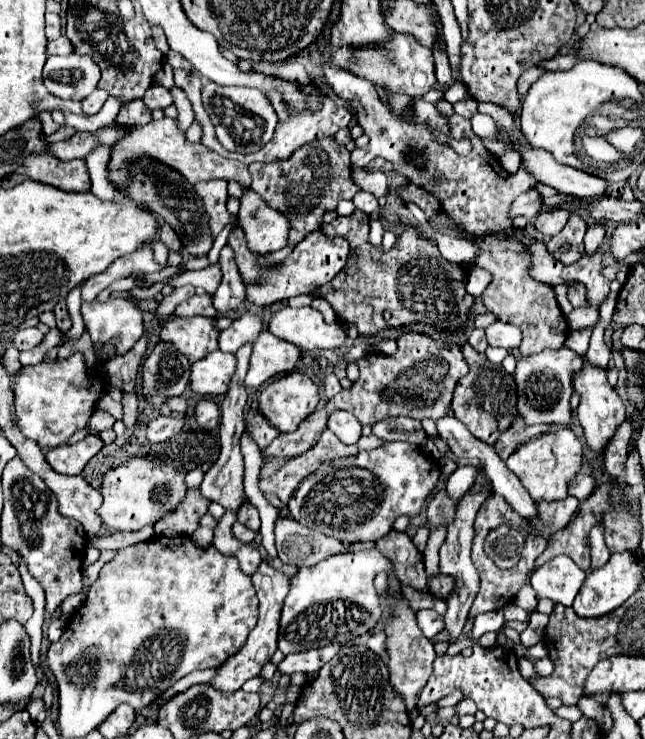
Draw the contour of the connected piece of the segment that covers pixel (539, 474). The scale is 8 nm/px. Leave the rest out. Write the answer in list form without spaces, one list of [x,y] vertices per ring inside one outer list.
[[[562,427],[556,433],[540,435],[534,441],[520,445],[506,459],[506,465],[518,475],[518,479],[524,483],[524,487],[528,489],[530,497],[536,503],[538,501],[558,501],[558,499],[568,497],[568,483],[582,469],[582,459],[584,459],[582,449],[584,449],[582,441],[574,435],[574,431],[570,431],[568,427]]]

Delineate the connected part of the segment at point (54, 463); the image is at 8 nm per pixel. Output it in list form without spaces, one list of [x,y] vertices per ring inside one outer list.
[[[90,435],[84,441],[78,441],[74,445],[60,445],[46,453],[46,461],[56,473],[64,475],[80,475],[86,463],[104,447],[102,439],[98,435]]]

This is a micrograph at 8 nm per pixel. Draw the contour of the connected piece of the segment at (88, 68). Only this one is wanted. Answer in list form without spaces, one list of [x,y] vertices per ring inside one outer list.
[[[50,55],[42,77],[52,95],[60,99],[82,101],[98,87],[100,69],[88,55]]]

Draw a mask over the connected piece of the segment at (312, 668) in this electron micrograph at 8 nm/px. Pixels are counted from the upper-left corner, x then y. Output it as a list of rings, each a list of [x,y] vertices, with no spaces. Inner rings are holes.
[[[330,643],[328,647],[322,649],[312,649],[312,651],[302,651],[302,653],[292,653],[286,655],[284,661],[278,665],[278,671],[284,675],[292,675],[296,671],[312,675],[316,673],[326,661],[330,661],[336,653],[340,651],[338,643]]]

